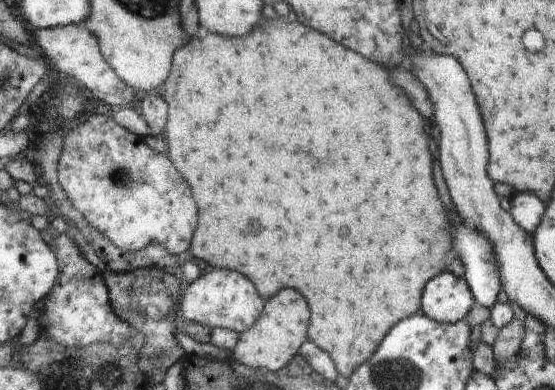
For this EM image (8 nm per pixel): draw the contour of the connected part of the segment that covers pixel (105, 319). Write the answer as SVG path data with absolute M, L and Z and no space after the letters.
M55 233L54 239L61 274L45 302L42 334L49 335L57 344L77 349L89 347L93 343L121 346L129 336L135 334L135 330L129 328L127 322L114 312L105 278L101 278L95 266L91 266L91 263L79 254L77 246L65 233Z

